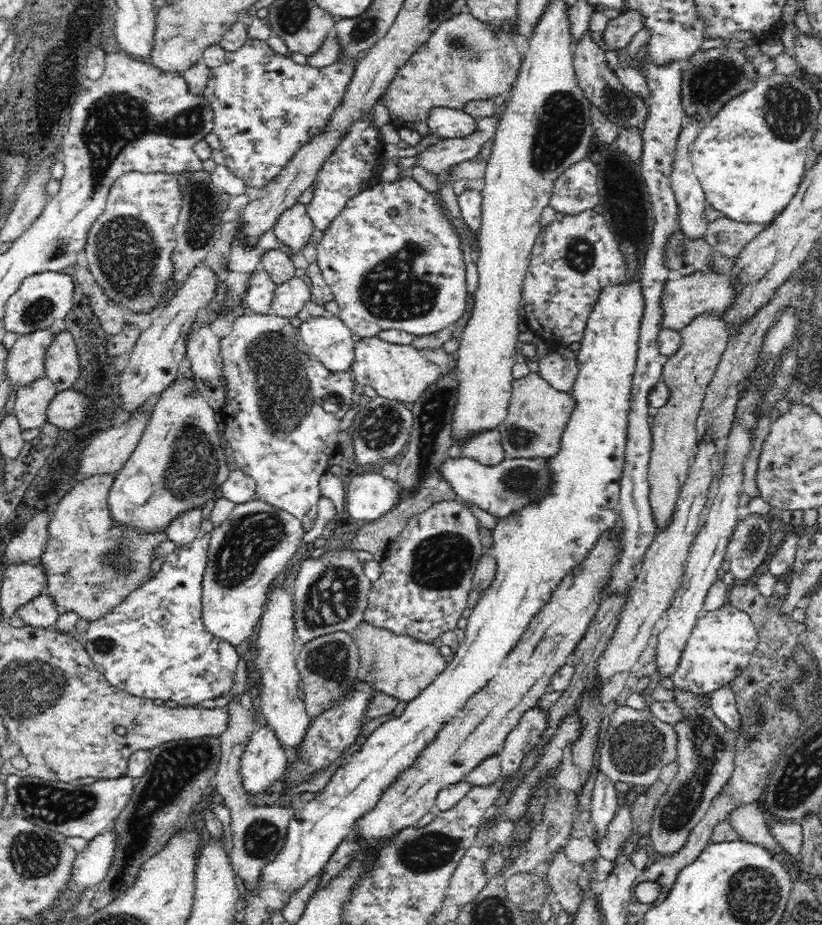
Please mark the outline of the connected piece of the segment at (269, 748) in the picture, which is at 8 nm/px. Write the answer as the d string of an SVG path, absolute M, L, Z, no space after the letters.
M262 726L248 740L239 764L243 790L249 796L264 796L282 779L290 754L275 738L274 731Z

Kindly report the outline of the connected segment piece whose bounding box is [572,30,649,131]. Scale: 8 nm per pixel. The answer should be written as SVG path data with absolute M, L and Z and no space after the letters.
M588 30L580 42L574 45L572 52L575 79L578 81L579 88L583 91L584 97L590 100L591 105L598 107L602 115L606 115L606 119L612 121L619 131L623 129L642 130L649 114L649 108L645 107L643 98L624 89L620 79L608 67L604 51L590 39L591 33L592 31Z

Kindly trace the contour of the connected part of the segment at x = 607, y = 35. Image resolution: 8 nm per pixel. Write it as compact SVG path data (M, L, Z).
M628 10L617 18L610 19L603 31L605 44L610 50L618 50L626 47L632 36L642 30L642 13L636 10Z

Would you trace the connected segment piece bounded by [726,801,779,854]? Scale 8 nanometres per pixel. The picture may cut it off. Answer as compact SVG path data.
M754 801L739 806L730 811L726 819L733 830L738 833L740 840L757 844L772 854L778 852L779 844L775 842L775 839L769 833L767 813L761 802Z

